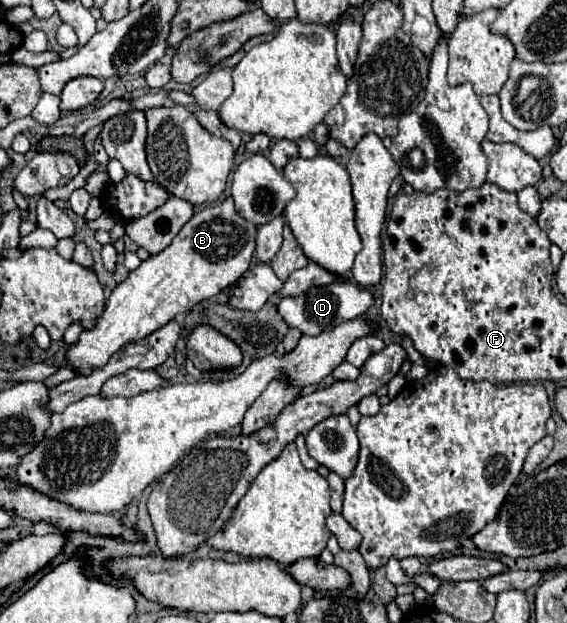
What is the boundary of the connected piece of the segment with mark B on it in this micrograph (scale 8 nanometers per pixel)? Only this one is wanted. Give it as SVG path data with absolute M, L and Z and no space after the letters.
M232 198L194 214L166 250L144 260L112 290L94 330L84 330L80 340L68 350L68 364L78 374L88 374L104 366L124 344L146 338L174 320L176 314L190 312L198 302L234 286L250 268L256 250L256 230L252 222L236 214Z

